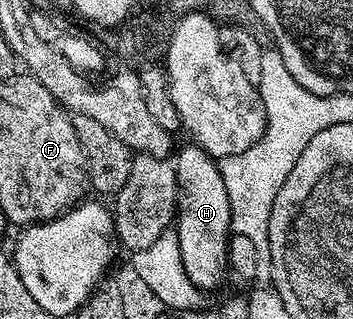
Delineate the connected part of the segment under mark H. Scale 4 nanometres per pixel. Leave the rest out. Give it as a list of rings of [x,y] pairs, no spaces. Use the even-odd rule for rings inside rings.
[[[188,145],[174,152],[175,164],[175,206],[177,214],[173,220],[173,229],[179,237],[181,249],[181,261],[185,273],[191,278],[191,282],[200,289],[206,287],[219,287],[223,283],[223,274],[227,275],[227,246],[232,237],[230,221],[229,196],[225,191],[225,184],[219,172],[219,164],[212,159],[204,147]]]

